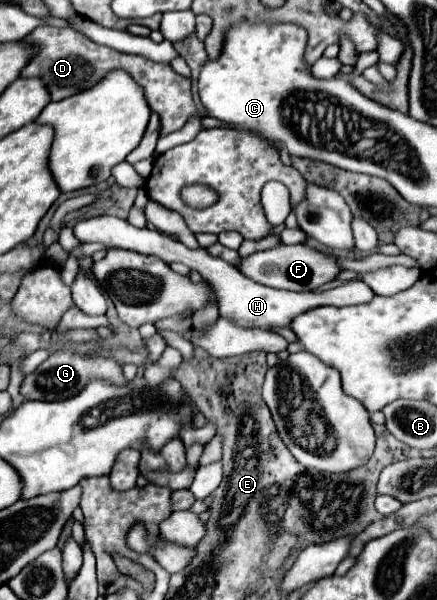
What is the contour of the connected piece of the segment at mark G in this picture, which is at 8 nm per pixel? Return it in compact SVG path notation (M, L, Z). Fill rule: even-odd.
M58 350L50 354L48 360L44 360L34 372L26 374L20 386L20 394L28 400L64 400L70 396L76 396L90 380L104 378L114 384L126 384L126 378L122 374L122 366L114 358L102 358L102 356L80 356L72 350Z

